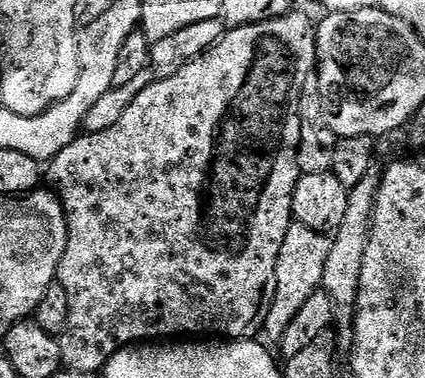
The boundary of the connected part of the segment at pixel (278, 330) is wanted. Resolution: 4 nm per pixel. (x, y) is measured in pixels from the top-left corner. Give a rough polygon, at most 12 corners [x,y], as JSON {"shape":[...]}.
{"shape":[[292,224],[265,327],[282,338],[321,289],[331,238]]}

